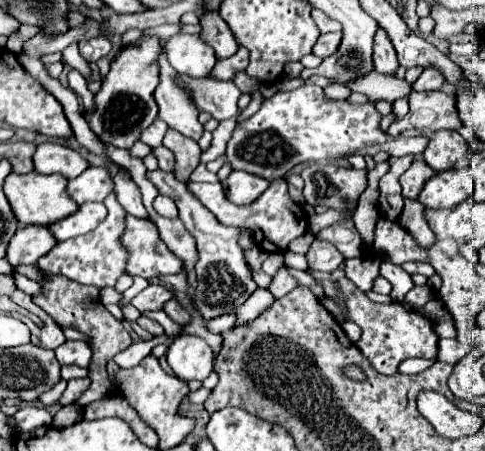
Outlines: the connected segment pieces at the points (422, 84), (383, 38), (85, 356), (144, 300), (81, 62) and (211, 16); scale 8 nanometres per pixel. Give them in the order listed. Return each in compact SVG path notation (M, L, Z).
M426 67L422 71L422 75L416 79L416 83L412 85L416 91L434 91L434 89L442 89L446 85L446 77L438 71L438 67Z
M378 29L378 35L374 37L374 69L382 75L394 75L398 69L396 51L382 29Z
M64 341L56 349L56 359L62 365L78 365L78 367L88 369L90 359L92 359L92 351L86 341Z
M148 285L144 291L140 291L134 299L132 299L132 305L138 309L138 311L158 311L162 309L162 305L166 301L170 301L174 295L168 287L164 285Z
M77 43L70 44L62 54L66 63L78 70L83 76L88 76L92 73L88 62L79 54Z
M206 11L200 15L200 37L202 41L210 43L210 47L216 51L218 59L230 57L238 51L238 43L226 25L226 21L220 17L218 11Z

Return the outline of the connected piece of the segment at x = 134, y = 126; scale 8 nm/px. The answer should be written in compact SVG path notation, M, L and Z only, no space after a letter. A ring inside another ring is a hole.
M142 37L138 43L124 47L112 61L100 91L94 95L94 109L84 113L84 119L100 141L130 149L140 139L140 133L156 119L158 105L154 103L152 93L154 87L158 87L158 47L158 39Z

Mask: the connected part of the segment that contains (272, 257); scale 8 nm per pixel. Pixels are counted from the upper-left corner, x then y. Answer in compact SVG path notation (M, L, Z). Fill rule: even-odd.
M281 252L270 253L269 257L262 264L261 270L270 276L274 276L284 262L284 256Z

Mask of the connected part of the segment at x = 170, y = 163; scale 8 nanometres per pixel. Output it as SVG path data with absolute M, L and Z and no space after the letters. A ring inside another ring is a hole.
M163 145L152 149L158 161L158 167L166 172L172 172L175 165L173 153Z

